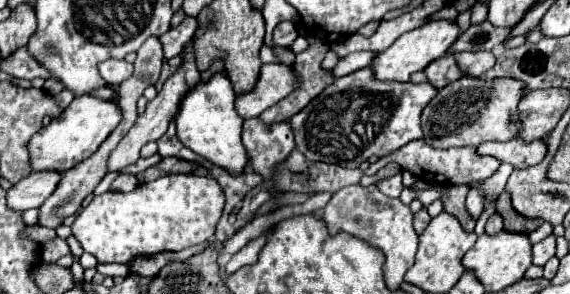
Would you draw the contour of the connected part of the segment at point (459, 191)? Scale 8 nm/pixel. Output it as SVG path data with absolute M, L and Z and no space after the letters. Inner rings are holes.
M450 185L447 194L441 197L443 210L458 218L458 222L462 224L462 228L466 228L468 232L474 232L476 222L468 216L465 207L465 200L469 191L467 185ZM456 188L456 189L453 189Z

